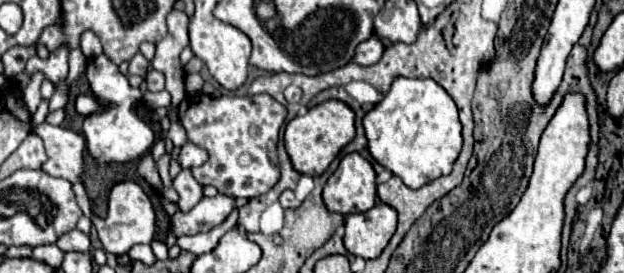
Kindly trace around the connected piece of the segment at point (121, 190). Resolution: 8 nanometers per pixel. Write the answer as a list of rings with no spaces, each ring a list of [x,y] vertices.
[[[121,181],[117,183],[109,193],[109,211],[105,219],[93,219],[93,225],[97,227],[99,239],[103,243],[103,249],[121,255],[127,253],[137,243],[151,243],[155,235],[155,211],[145,195],[145,191],[135,181]]]

